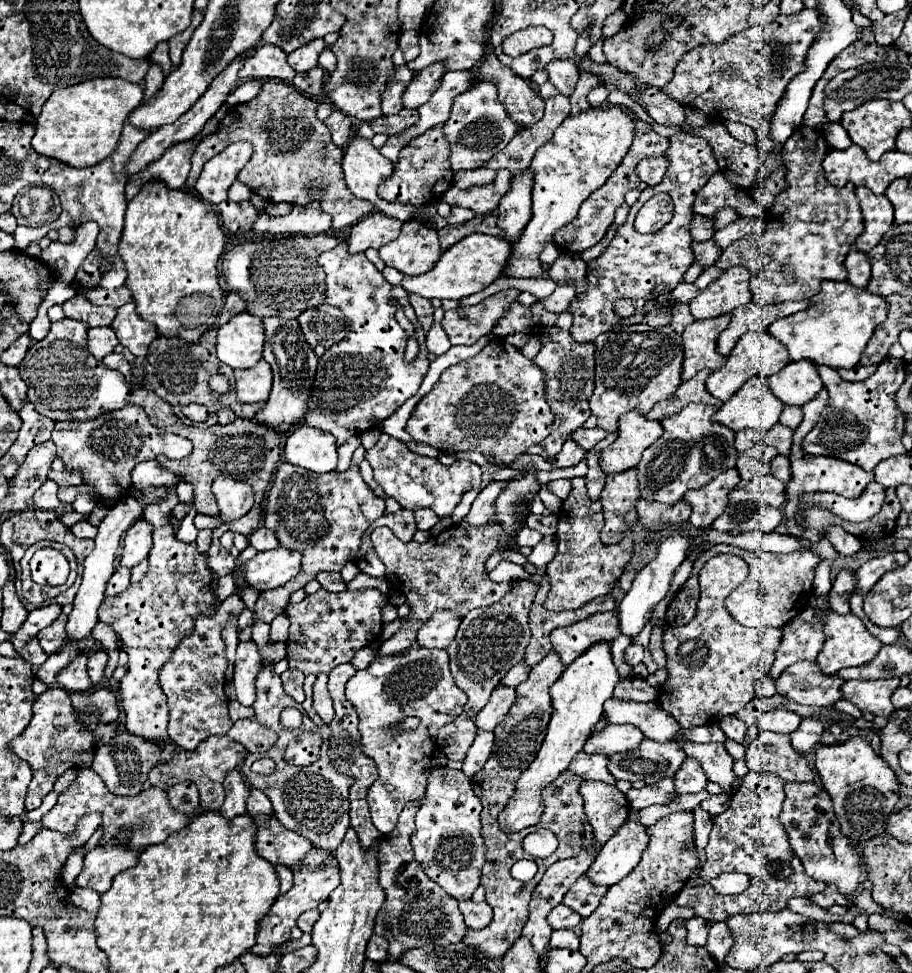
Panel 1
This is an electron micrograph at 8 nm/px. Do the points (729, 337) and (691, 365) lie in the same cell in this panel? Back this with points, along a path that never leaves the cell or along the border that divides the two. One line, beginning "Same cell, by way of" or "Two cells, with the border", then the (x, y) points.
Two cells, with the border (727, 357), (717, 351), (717, 343), (718, 336), (731, 322), (731, 313)

